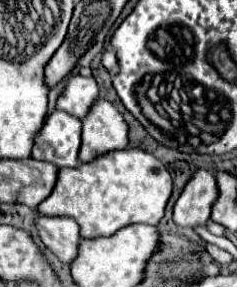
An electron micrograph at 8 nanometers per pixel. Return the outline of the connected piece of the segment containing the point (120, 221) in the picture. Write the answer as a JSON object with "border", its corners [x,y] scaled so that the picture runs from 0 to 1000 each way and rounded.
{"border":[[[511,519],[325,589],[257,589],[224,672],[156,728],[198,756],[316,763],[342,819],[392,833],[477,819],[561,777],[662,784],[696,749],[722,666],[722,610],[671,554],[595,519]]]}

